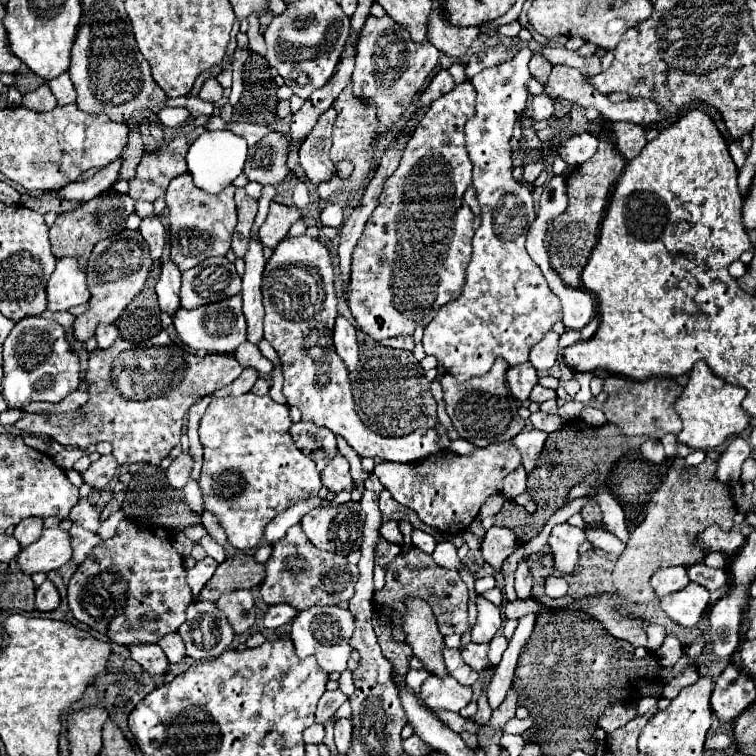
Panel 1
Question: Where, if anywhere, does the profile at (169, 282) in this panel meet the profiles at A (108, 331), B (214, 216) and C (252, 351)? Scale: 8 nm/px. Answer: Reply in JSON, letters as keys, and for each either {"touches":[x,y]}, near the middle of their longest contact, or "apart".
{"A":"apart","B":{"touches":[175,264]},"C":"apart"}

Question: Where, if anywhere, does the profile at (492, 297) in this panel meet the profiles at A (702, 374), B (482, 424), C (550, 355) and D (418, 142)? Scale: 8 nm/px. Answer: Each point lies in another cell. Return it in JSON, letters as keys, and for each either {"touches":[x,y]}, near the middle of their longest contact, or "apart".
{"A":"apart","B":{"touches":[478,375]},"C":{"touches":[535,343]},"D":{"touches":[465,133]}}

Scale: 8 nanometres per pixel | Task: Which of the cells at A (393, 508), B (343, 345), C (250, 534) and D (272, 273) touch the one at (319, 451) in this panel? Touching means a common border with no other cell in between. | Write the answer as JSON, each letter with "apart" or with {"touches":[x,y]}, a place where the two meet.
{"A":"apart","B":"apart","C":{"touches":[301,450]},"D":{"touches":[320,425]}}

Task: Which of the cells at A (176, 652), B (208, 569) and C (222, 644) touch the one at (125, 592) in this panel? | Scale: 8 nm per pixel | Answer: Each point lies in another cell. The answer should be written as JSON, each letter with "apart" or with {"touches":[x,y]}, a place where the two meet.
{"A":{"touches":[164,634]},"B":{"touches":[188,585]},"C":{"touches":[185,616]}}

